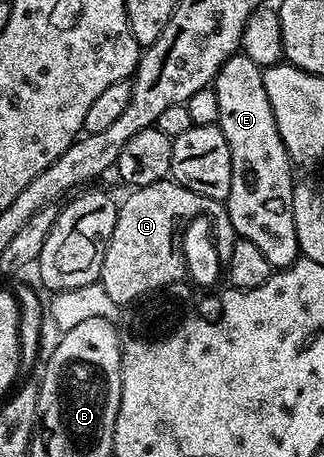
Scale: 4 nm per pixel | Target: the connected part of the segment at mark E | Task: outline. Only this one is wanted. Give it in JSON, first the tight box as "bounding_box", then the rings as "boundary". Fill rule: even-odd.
{"bounding_box":[211,54,297,268],"boundary":[[[233,54],[219,68],[211,89],[219,100],[219,116],[216,125],[220,126],[227,140],[227,148],[231,148],[231,192],[223,205],[229,213],[229,224],[237,238],[246,238],[267,256],[270,268],[284,268],[297,261],[297,233],[293,219],[293,187],[295,185],[295,167],[289,161],[289,153],[279,136],[279,128],[275,124],[275,112],[271,112],[271,100],[267,100],[267,88],[263,88],[262,67],[257,66],[246,54]]]}

